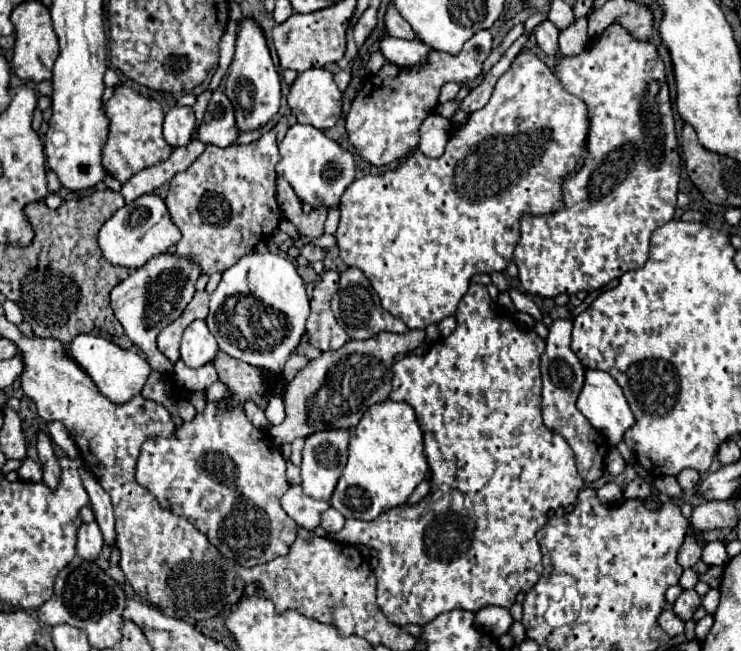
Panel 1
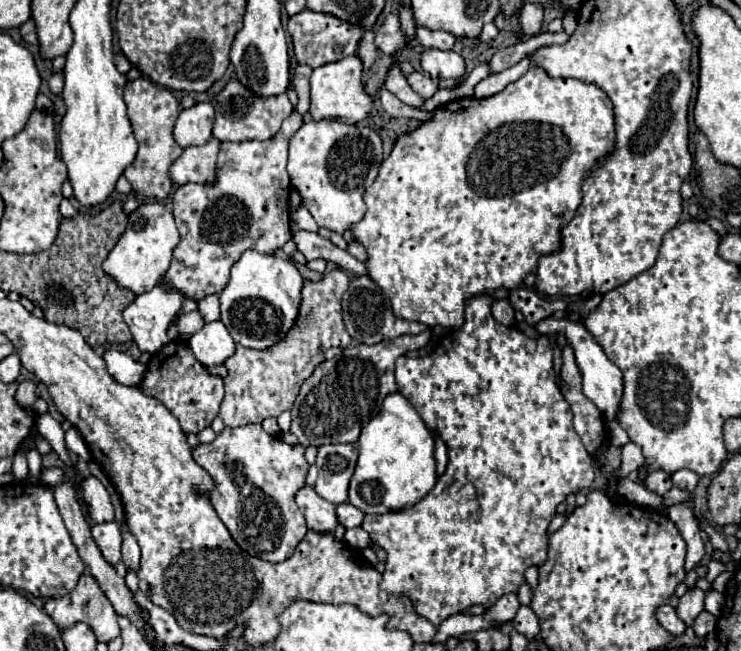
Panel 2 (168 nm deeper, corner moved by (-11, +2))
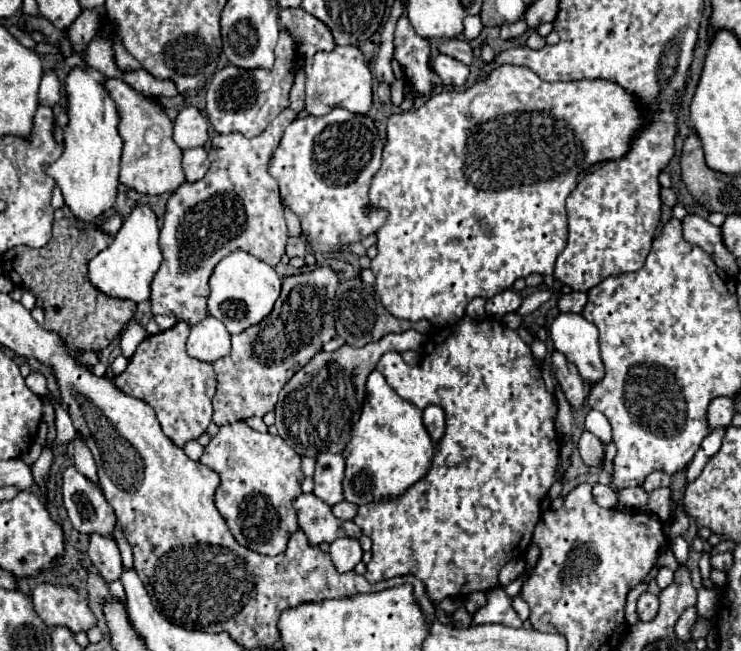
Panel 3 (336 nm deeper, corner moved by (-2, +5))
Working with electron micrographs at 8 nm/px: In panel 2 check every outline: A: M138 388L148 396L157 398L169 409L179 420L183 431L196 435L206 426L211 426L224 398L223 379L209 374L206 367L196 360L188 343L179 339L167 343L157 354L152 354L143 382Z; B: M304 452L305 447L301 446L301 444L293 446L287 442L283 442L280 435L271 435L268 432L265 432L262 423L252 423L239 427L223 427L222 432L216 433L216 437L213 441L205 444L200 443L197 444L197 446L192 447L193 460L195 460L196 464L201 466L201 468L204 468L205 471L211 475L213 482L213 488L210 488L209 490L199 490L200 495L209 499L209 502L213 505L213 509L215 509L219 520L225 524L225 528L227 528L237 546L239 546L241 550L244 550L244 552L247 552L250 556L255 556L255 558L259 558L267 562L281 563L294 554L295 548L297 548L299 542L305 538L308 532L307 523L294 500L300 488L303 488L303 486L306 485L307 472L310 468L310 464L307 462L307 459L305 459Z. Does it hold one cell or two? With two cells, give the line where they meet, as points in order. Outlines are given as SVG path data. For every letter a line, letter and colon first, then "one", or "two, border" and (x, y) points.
A: one
B: one

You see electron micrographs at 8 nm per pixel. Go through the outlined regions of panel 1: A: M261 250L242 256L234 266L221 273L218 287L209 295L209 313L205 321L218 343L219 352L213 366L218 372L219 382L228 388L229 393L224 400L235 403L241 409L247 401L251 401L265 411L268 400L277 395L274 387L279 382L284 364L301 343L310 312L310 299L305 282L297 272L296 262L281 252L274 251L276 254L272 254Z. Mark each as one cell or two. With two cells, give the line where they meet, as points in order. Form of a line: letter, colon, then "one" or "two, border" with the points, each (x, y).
A: two, border (219, 350), (222, 349), (233, 357), (253, 365), (266, 367), (279, 376)

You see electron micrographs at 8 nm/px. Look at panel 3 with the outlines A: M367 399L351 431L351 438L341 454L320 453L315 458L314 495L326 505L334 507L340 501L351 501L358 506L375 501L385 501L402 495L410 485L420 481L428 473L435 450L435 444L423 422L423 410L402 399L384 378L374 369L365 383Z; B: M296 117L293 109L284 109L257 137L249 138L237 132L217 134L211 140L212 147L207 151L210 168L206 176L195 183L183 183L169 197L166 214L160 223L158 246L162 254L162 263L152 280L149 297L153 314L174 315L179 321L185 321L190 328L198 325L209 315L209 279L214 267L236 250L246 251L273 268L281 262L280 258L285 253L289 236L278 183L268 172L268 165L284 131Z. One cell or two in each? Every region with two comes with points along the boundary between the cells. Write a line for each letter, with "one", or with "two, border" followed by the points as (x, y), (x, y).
A: two, border (340, 454), (344, 460), (344, 476), (342, 479), (342, 495), (344, 499)
B: one

